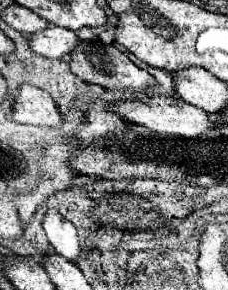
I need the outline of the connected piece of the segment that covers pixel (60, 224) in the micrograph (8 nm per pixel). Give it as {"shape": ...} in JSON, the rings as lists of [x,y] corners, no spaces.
{"shape":[[[49,210],[43,220],[43,228],[47,232],[53,250],[63,258],[67,258],[69,262],[77,262],[77,258],[81,256],[81,244],[77,240],[75,226],[55,210]]]}

